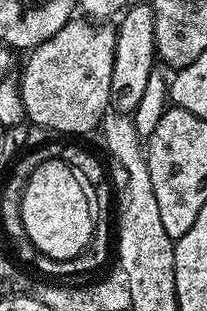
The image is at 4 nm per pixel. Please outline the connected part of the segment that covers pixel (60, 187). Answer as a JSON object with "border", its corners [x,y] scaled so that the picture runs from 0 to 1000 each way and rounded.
{"border":[[[314,514],[203,521],[140,566],[106,624],[101,695],[126,752],[213,820],[251,833],[357,830],[444,765],[449,659],[425,643],[411,588]]]}

